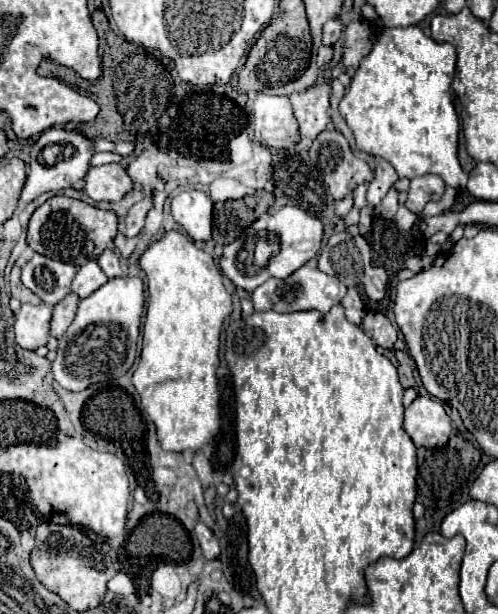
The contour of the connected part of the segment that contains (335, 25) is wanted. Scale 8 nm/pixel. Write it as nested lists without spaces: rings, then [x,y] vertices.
[[[331,18],[325,26],[323,26],[323,46],[335,46],[337,40],[341,38],[341,22],[337,18]]]

